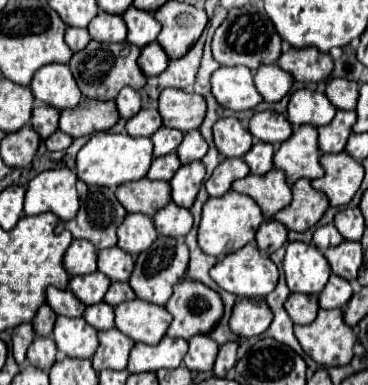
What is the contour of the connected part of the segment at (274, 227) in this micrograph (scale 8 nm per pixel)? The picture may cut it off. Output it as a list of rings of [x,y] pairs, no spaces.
[[[274,219],[270,221],[264,221],[260,227],[258,227],[258,233],[256,233],[256,243],[258,243],[258,249],[264,253],[264,255],[272,255],[276,249],[280,249],[284,243],[286,243],[286,227]]]

